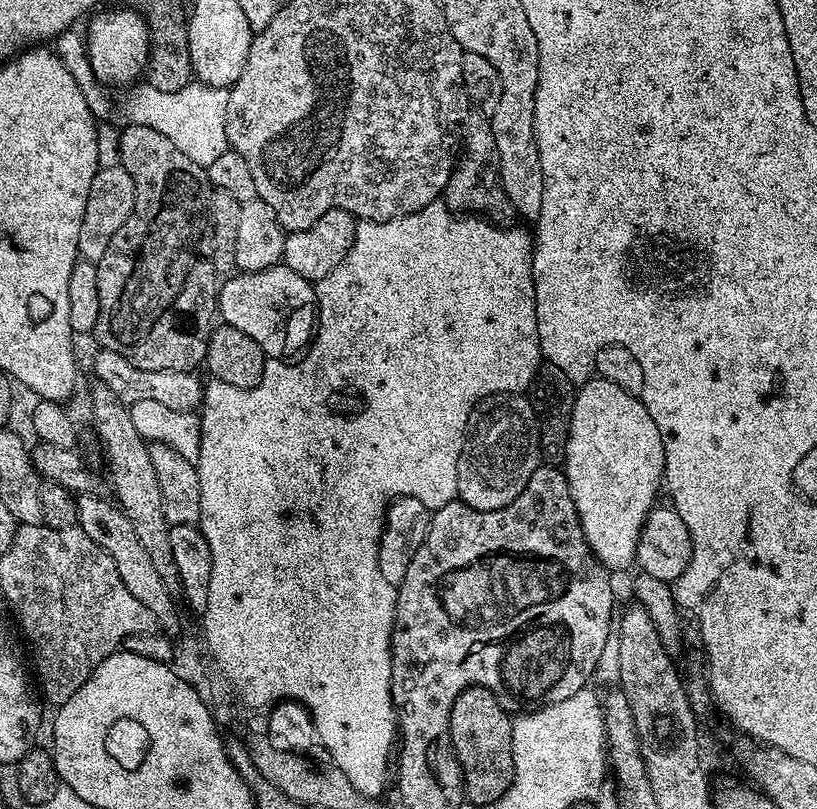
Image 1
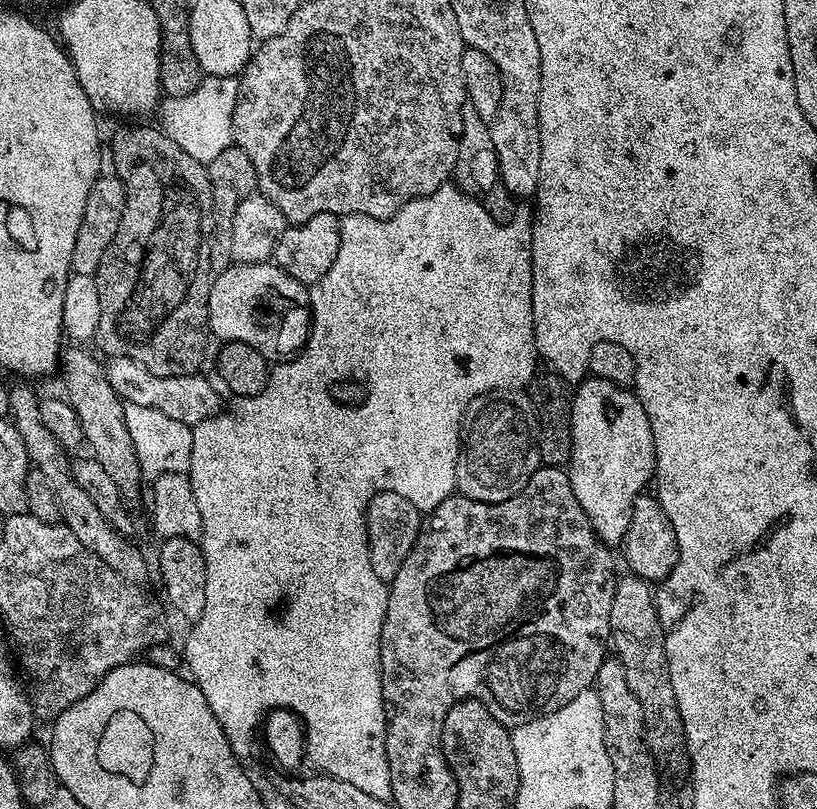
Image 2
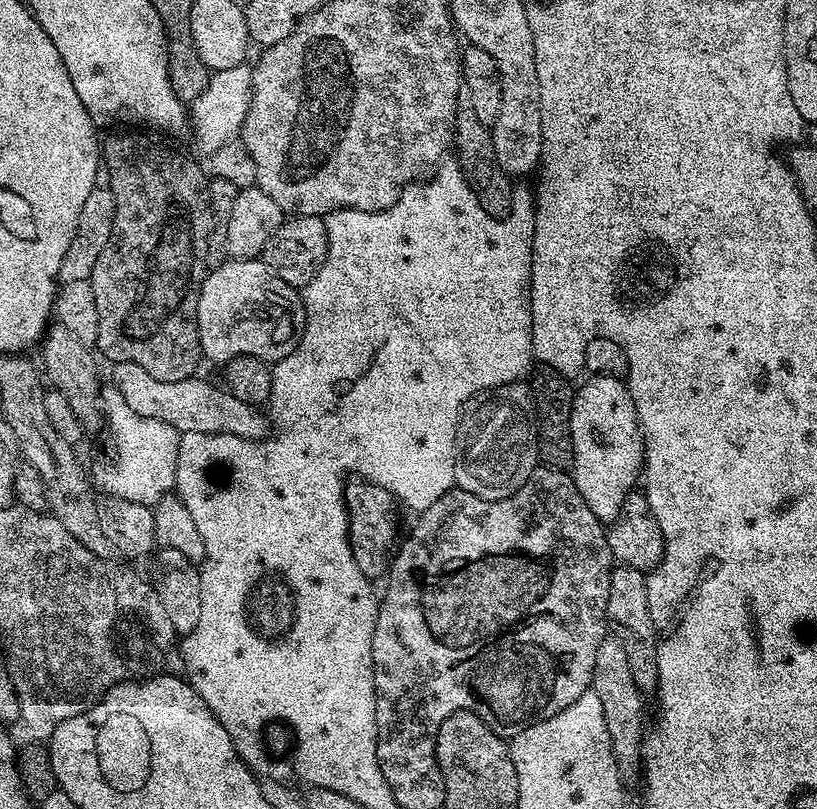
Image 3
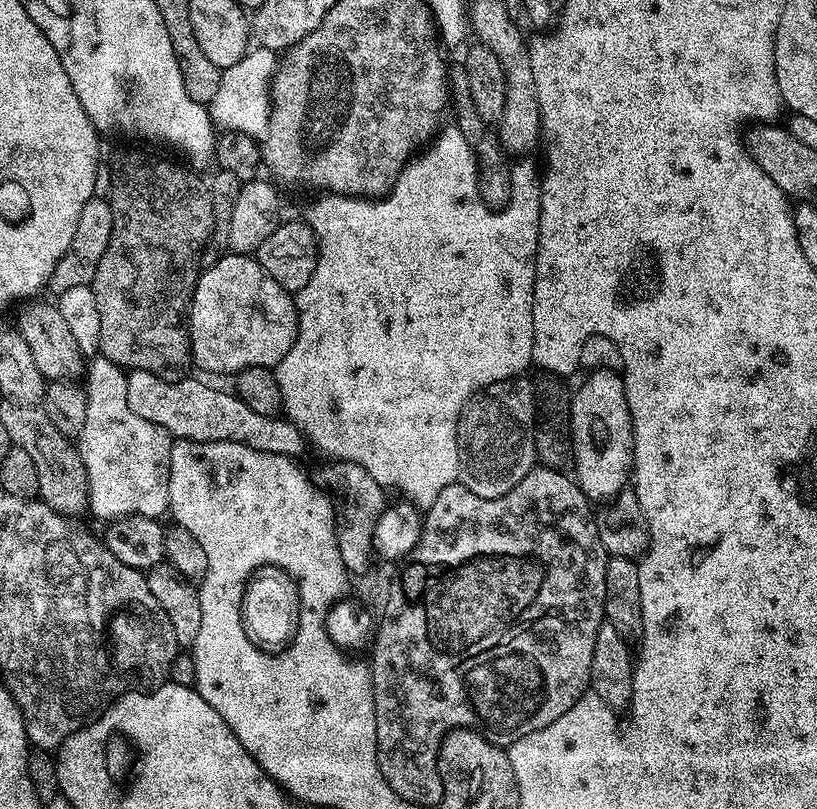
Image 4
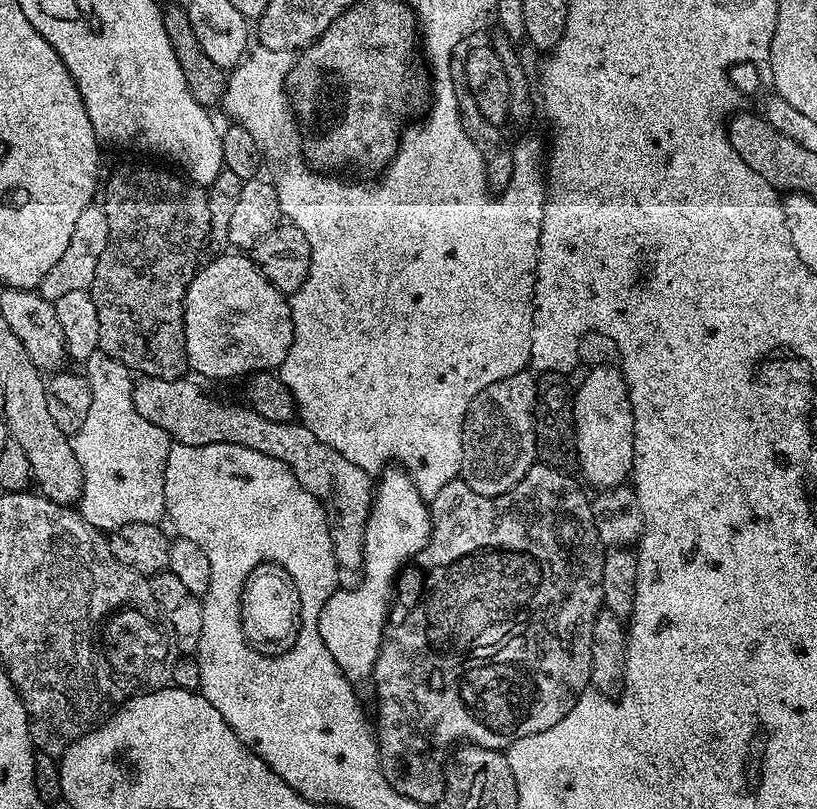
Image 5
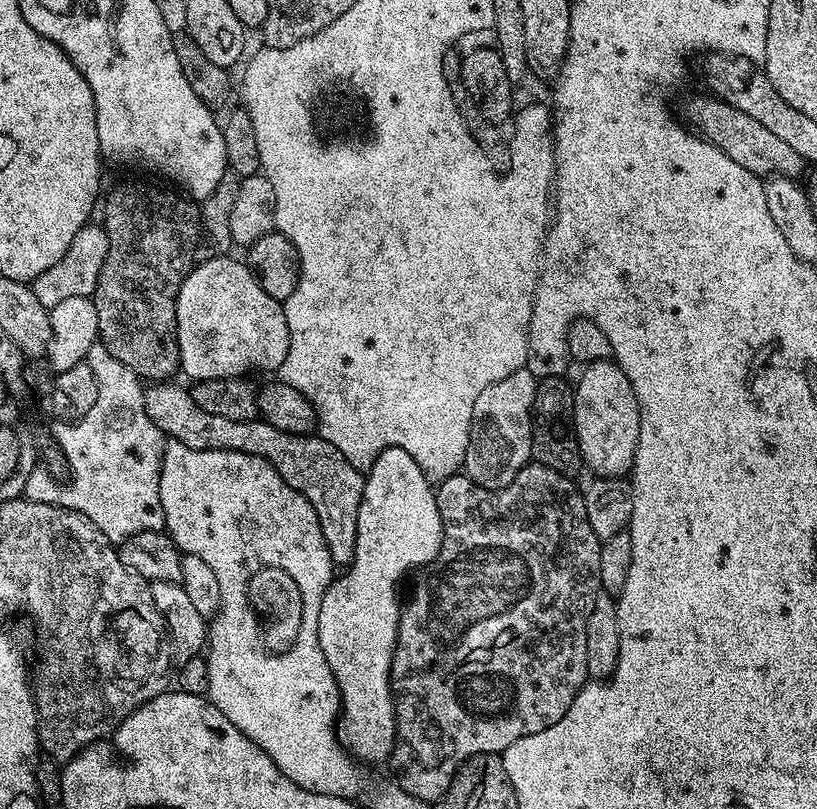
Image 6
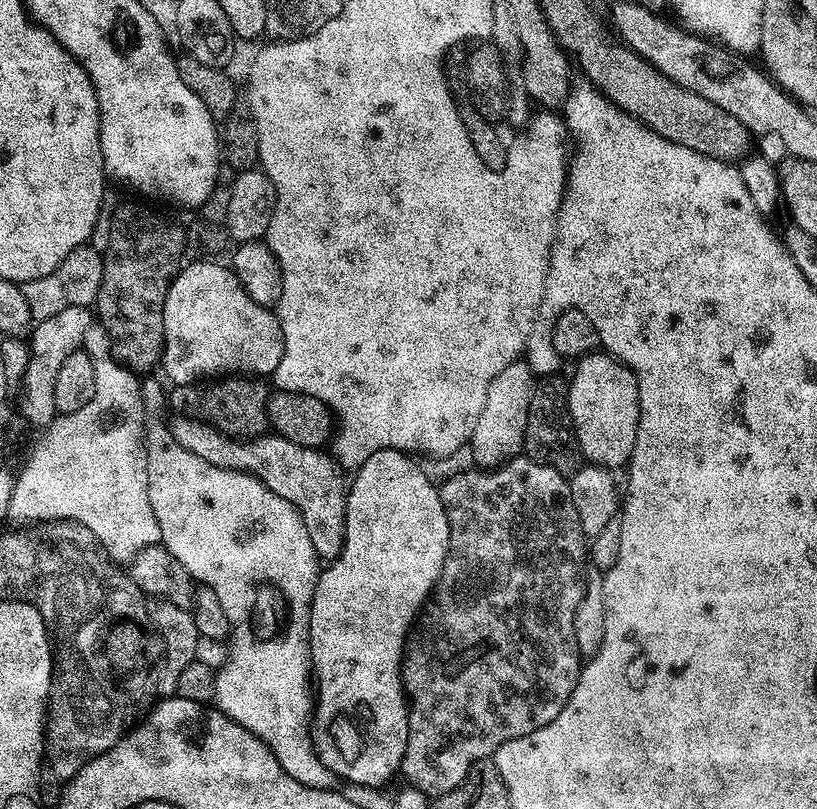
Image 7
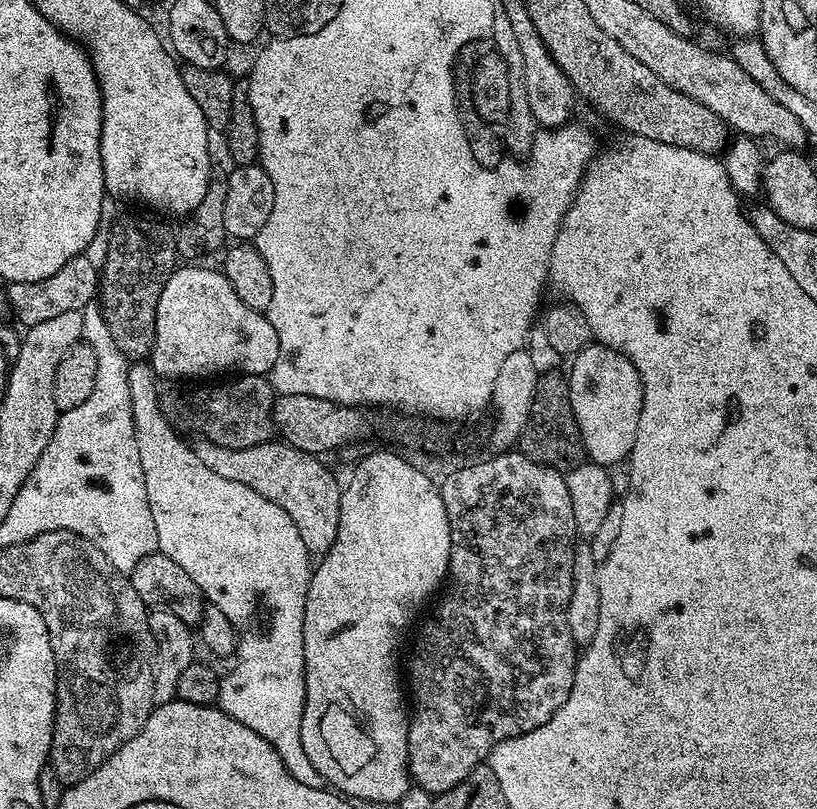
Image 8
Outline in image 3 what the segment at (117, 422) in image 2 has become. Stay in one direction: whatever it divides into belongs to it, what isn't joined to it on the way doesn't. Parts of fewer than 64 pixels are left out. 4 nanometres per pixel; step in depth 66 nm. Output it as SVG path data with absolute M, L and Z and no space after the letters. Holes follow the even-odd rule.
M58 322L49 323L47 333L39 345L39 352L41 360L39 363L42 365L47 383L55 391L66 394L66 402L70 402L74 414L78 414L80 423L88 430L98 427L99 424L101 427L102 413L98 401L102 381L100 381L100 368L96 365L97 353L89 345L78 342L78 337Z

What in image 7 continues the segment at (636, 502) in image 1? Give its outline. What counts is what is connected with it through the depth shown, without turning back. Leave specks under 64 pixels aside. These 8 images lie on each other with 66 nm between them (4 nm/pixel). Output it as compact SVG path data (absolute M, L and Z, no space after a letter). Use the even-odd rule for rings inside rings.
M597 350L575 361L576 373L567 385L568 409L580 449L589 465L609 470L623 469L632 459L640 421L636 376L620 360Z

